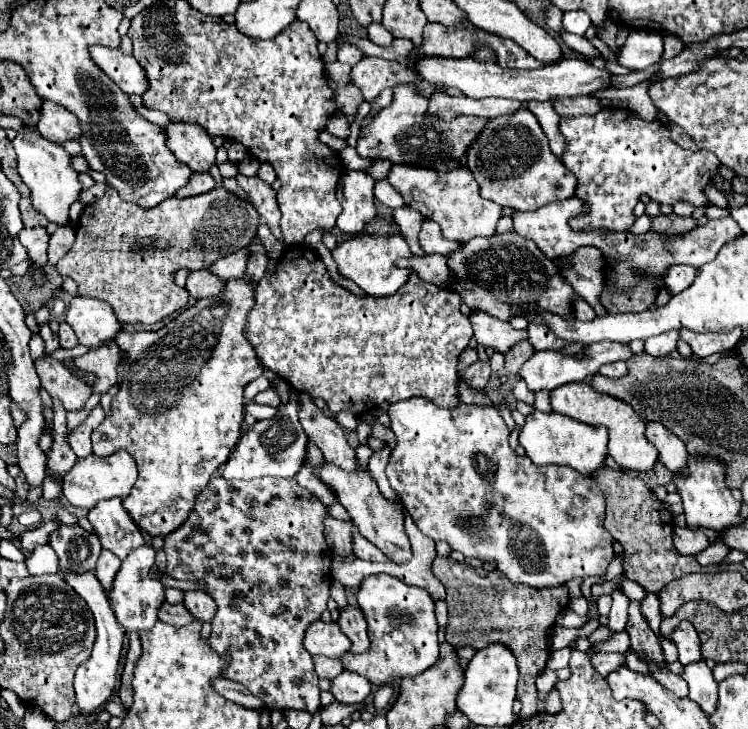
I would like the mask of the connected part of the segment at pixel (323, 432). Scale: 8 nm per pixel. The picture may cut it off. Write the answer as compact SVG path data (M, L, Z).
M309 393L299 395L299 423L303 425L309 441L321 449L325 461L331 461L349 473L355 469L355 449L347 443L343 429L333 417L315 407Z

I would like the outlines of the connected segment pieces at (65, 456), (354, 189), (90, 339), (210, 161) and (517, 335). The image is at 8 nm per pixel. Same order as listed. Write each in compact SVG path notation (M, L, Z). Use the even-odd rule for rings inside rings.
M55 401L55 409L53 409L53 445L47 453L47 471L49 475L61 483L61 479L65 477L65 473L77 463L77 455L73 453L69 439L67 439L67 421L65 421L65 409L63 405L59 405L59 401Z
M345 169L341 173L337 185L337 197L343 207L343 213L337 217L339 229L345 233L359 233L359 229L377 215L373 187L375 179L367 171Z
M73 297L65 321L71 325L81 345L97 349L101 343L115 339L121 331L119 321L115 321L115 313L107 301L89 299L89 297Z
M171 123L165 127L175 157L191 167L191 171L209 171L215 165L215 145L207 131L193 123Z
M475 313L469 317L473 325L473 337L483 347L493 347L499 353L509 353L517 343L527 341L527 331L515 331L509 321L495 321L487 313Z

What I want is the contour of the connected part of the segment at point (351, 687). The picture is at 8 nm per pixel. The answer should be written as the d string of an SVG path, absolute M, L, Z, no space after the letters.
M343 671L339 677L331 679L331 689L335 701L345 705L359 705L367 699L371 693L371 683L367 677L355 673L355 671Z

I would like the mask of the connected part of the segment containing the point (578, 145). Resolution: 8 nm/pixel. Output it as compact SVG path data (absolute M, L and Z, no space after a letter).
M607 107L601 109L597 115L577 115L577 117L563 117L559 123L559 133L565 139L565 151L559 157L559 161L577 177L577 189L575 197L585 201L587 213L581 213L573 219L569 219L571 231L625 231L635 223L633 207L637 205L641 195L647 195L649 199L661 203L661 205L673 205L677 201L687 201L693 207L707 207L711 205L705 187L715 183L715 177L719 177L719 159L711 151L687 151L681 149L673 139L669 137L669 129L659 121L645 121L631 113L625 107Z

